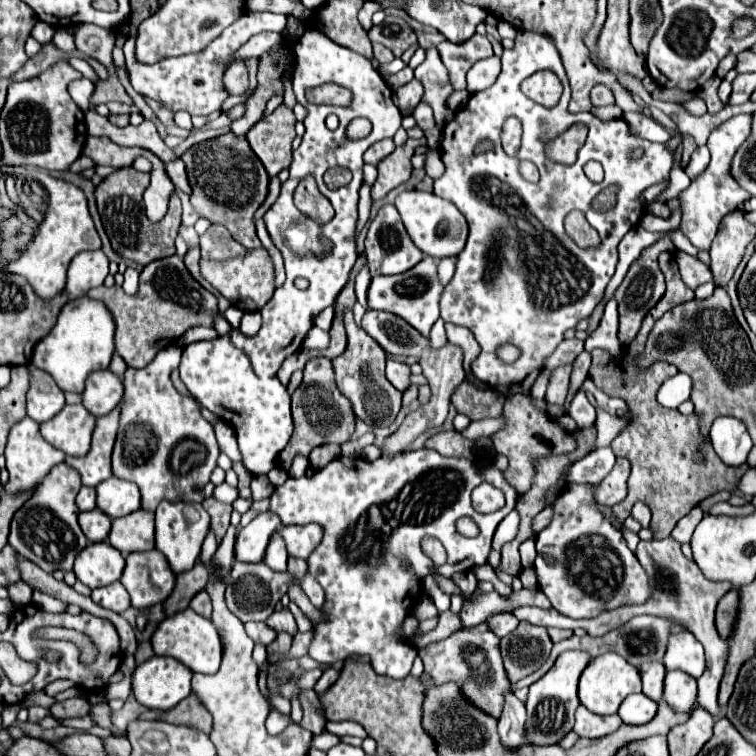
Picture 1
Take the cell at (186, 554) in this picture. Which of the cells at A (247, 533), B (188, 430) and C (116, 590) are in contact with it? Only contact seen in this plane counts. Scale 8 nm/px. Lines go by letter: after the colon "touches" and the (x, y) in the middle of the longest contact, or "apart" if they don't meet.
A: apart
B: touches (176, 501)
C: apart

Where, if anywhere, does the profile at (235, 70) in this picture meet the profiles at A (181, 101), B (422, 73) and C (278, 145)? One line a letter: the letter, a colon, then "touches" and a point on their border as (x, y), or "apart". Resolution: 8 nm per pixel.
A: touches (223, 82)
B: apart
C: apart

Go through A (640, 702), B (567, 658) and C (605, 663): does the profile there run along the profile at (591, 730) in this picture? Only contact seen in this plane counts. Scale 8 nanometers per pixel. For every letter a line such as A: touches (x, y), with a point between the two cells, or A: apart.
A: touches (620, 718)
B: touches (574, 717)
C: touches (595, 712)

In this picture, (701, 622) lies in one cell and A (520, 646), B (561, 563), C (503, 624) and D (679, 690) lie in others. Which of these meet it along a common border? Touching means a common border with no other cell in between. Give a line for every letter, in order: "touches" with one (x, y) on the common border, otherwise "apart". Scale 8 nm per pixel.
A: touches (534, 624)
B: touches (618, 607)
C: touches (515, 616)
D: touches (697, 693)

